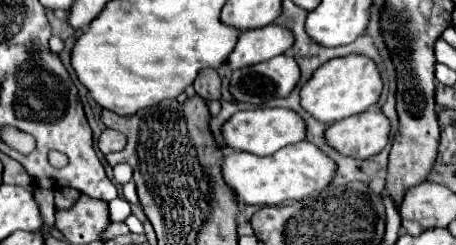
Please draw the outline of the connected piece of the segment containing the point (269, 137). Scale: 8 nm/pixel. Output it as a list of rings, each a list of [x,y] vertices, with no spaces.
[[[289,108],[243,110],[243,112],[233,114],[233,118],[229,122],[225,122],[225,126],[223,126],[223,136],[227,140],[227,146],[245,150],[245,152],[253,152],[257,156],[271,156],[289,144],[301,142],[301,140],[305,140],[305,132],[307,132],[305,120]]]

